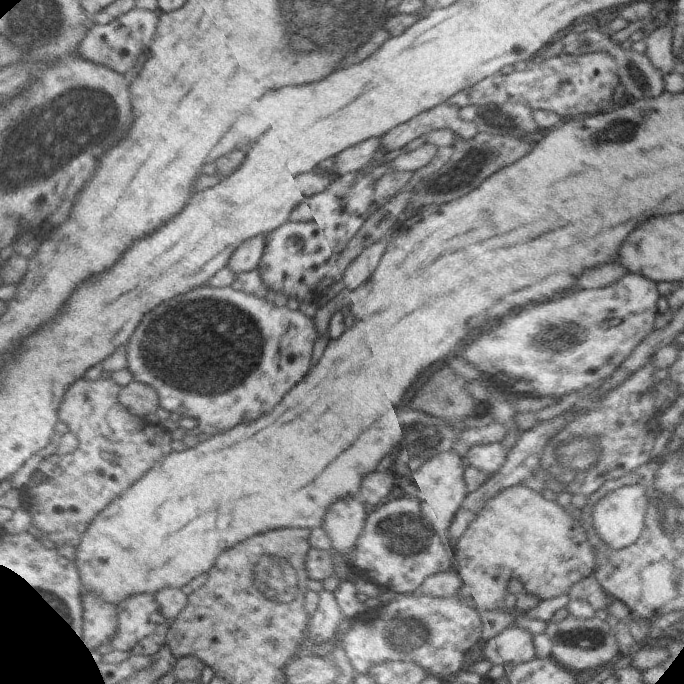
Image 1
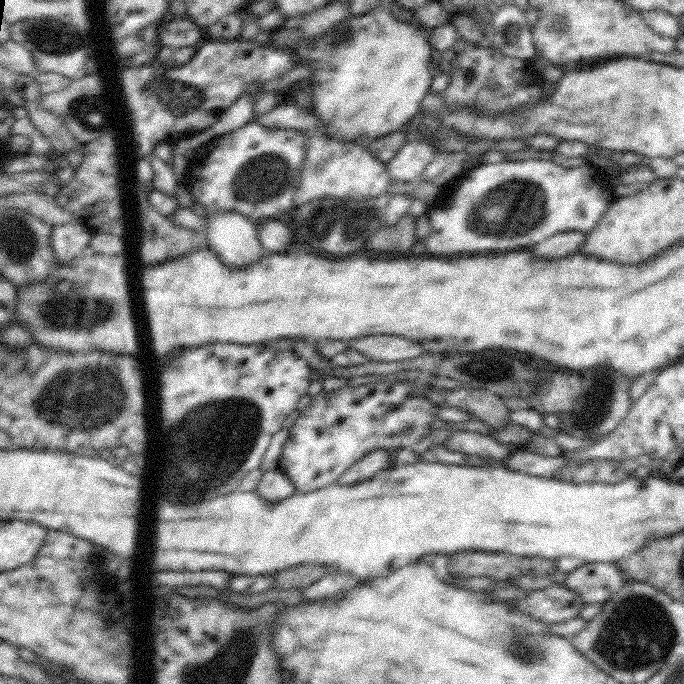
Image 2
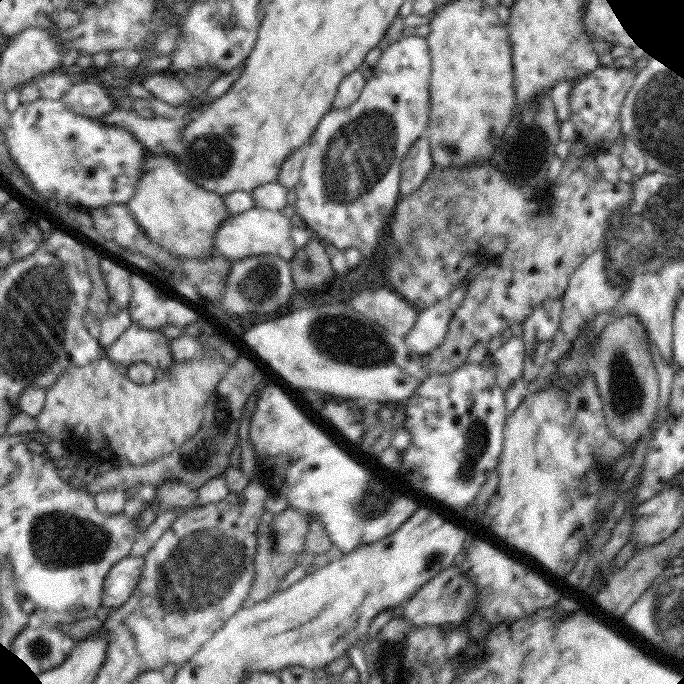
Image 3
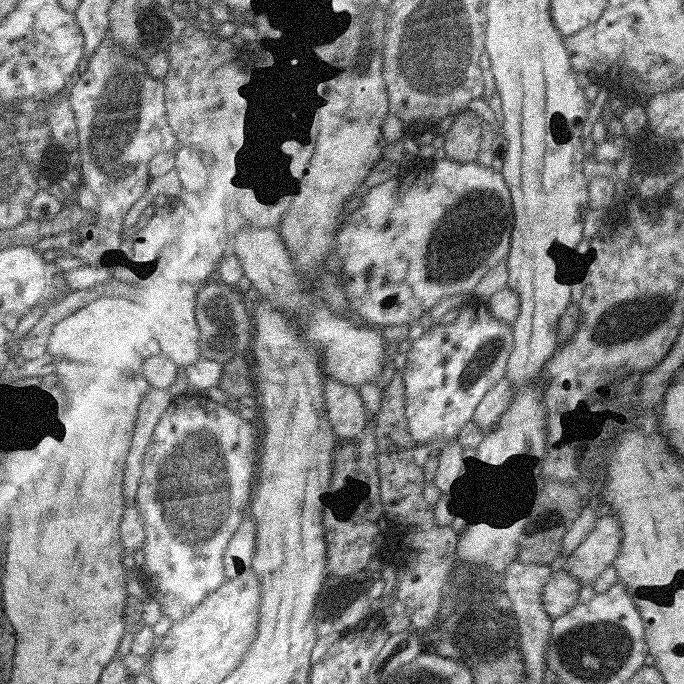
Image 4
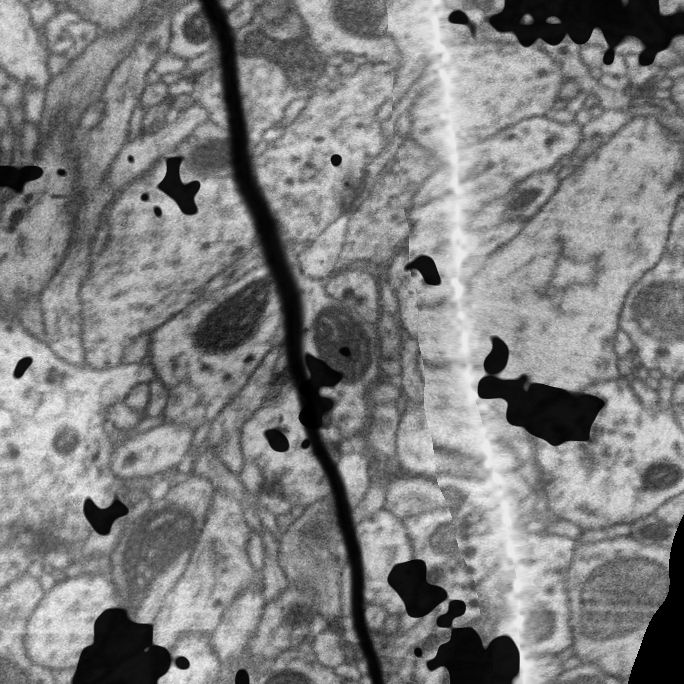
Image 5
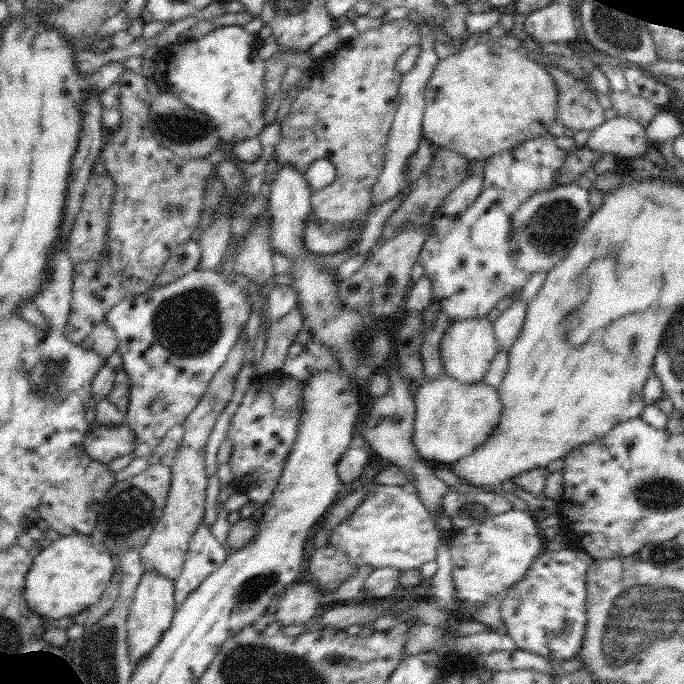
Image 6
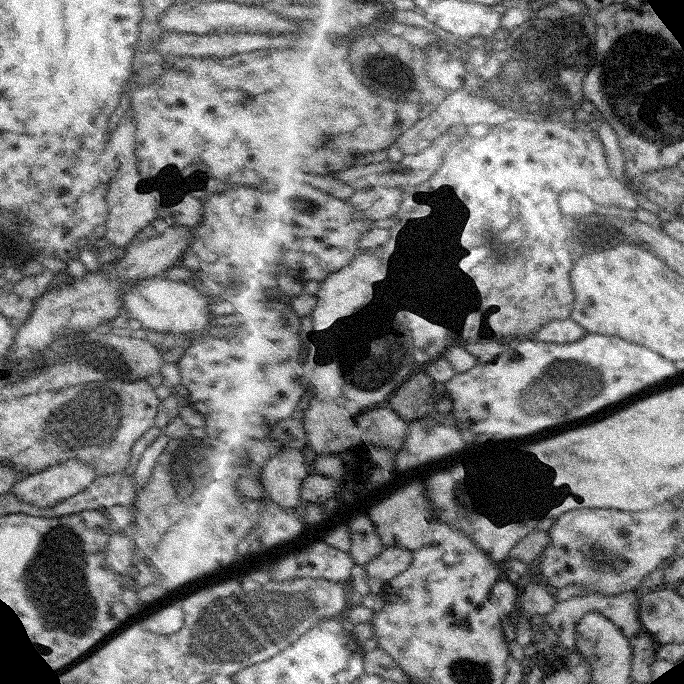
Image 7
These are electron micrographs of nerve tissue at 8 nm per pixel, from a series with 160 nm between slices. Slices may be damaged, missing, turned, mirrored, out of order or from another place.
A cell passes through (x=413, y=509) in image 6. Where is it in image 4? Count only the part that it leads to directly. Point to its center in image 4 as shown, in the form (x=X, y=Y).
(x=190, y=167)

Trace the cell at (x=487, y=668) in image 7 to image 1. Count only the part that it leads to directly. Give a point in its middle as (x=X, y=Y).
(x=515, y=644)

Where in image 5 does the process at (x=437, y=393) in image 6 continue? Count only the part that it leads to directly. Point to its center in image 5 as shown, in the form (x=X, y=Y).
(x=446, y=408)

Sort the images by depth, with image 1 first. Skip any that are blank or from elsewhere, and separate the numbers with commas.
1, 2, 4, 3, 7, 5, 6

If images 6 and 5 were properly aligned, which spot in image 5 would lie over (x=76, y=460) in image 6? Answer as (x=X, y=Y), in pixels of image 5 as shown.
(x=107, y=479)

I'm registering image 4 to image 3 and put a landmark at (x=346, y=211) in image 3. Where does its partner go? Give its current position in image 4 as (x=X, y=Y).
(x=230, y=445)

